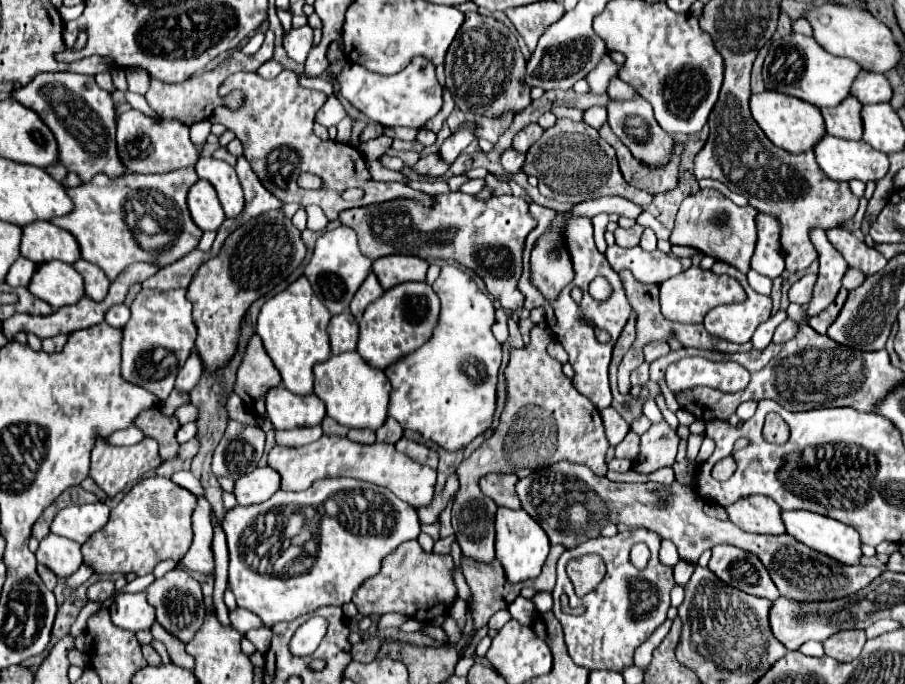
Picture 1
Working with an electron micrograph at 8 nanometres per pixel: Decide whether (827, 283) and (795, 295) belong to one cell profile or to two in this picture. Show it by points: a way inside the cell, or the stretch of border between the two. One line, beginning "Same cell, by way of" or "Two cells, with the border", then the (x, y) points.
Two cells, with the border (807, 306), (813, 299), (813, 290), (815, 284), (817, 283), (817, 275)

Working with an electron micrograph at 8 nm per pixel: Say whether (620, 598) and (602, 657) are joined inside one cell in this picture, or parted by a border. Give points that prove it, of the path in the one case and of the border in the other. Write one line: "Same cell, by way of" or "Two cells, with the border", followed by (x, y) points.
Same cell, by way of (611, 628)

